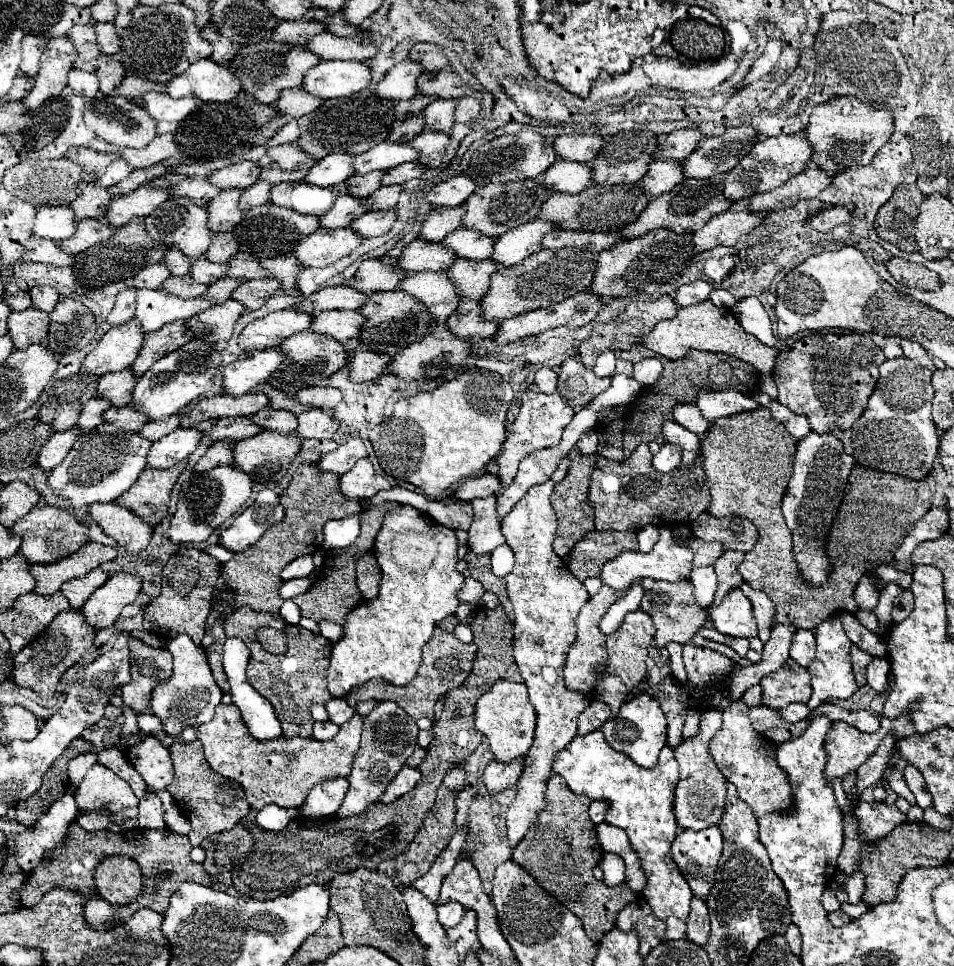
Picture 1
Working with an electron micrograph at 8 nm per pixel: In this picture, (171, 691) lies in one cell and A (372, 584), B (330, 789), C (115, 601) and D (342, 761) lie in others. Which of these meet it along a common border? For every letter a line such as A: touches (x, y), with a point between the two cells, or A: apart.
A: apart
B: apart
C: apart
D: touches (212, 715)

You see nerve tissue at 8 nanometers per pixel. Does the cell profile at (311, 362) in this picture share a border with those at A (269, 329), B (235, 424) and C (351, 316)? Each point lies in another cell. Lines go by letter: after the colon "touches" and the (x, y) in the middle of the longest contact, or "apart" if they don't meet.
A: touches (292, 335)
B: apart
C: touches (331, 337)

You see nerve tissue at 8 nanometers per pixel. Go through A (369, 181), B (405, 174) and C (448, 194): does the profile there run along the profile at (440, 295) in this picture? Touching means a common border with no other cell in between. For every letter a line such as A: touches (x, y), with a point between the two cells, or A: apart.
A: apart
B: apart
C: apart

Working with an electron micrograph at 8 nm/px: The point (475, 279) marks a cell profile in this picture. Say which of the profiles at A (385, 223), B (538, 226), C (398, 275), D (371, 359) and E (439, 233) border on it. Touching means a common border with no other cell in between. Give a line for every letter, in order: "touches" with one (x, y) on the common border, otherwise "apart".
A: apart
B: touches (495, 261)
C: apart
D: apart
E: apart

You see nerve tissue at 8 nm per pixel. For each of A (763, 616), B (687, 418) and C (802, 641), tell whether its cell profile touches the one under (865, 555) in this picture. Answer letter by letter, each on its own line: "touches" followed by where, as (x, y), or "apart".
A: touches (768, 596)
B: touches (706, 431)
C: touches (804, 629)

